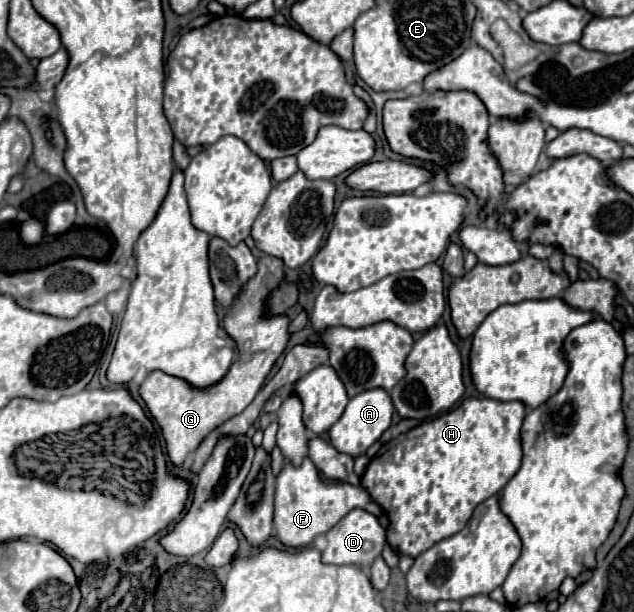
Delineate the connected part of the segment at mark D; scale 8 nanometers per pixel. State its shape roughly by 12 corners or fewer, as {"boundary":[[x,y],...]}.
{"boundary":[[368,510],[348,512],[326,534],[324,564],[366,568],[386,544]]}

